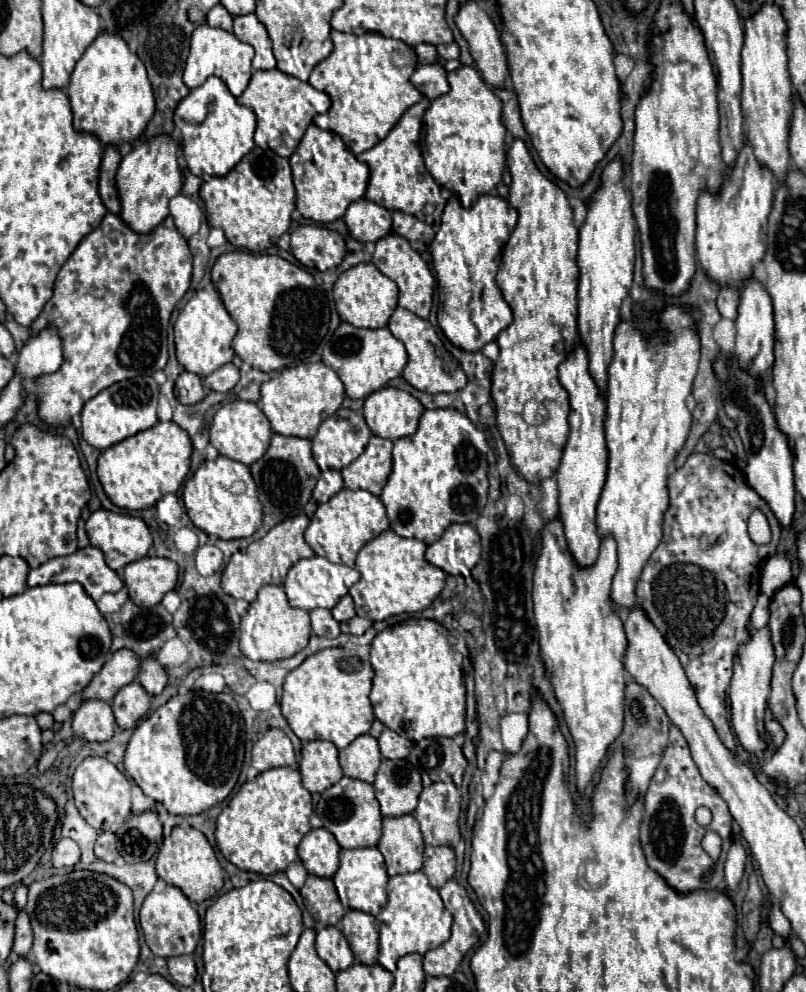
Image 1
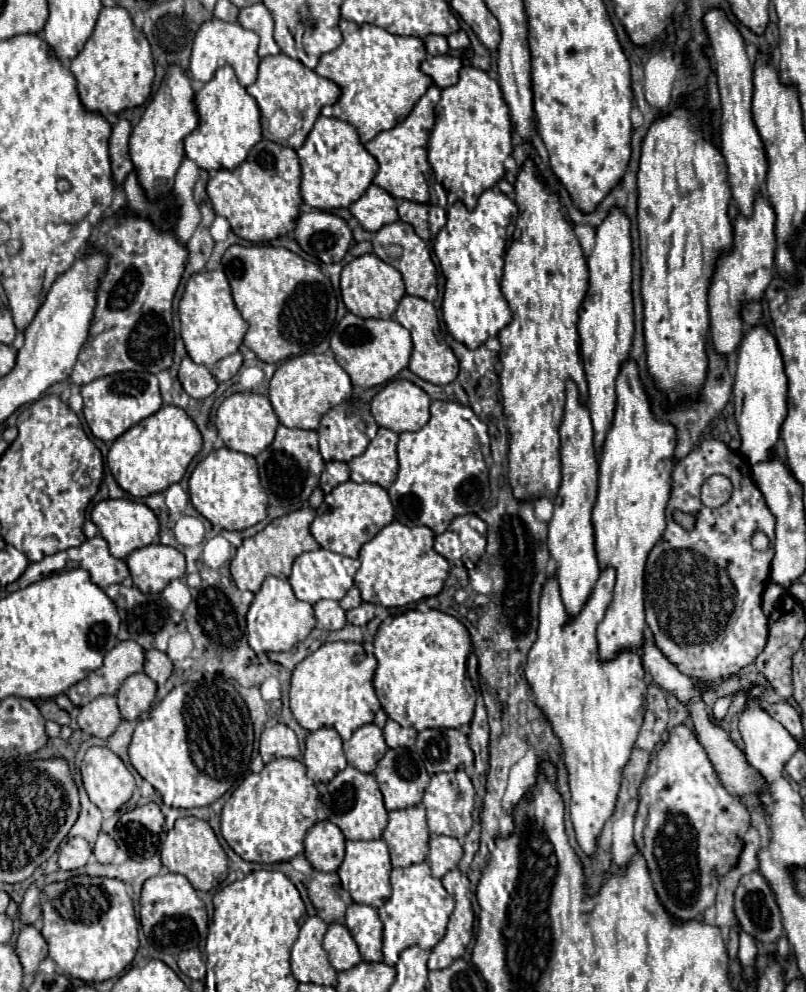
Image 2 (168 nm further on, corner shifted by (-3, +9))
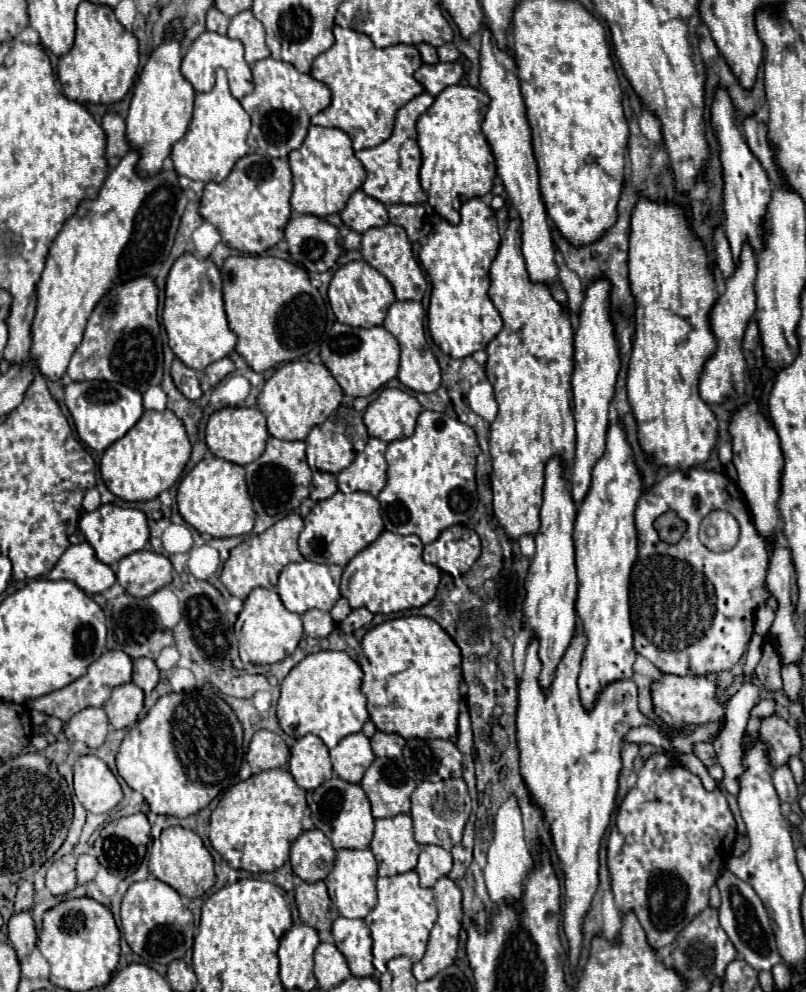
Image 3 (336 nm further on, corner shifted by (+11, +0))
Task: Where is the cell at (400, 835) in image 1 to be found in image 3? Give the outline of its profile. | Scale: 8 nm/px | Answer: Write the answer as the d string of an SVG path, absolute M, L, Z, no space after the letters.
M409 814L375 820L375 834L369 850L379 864L379 876L395 876L417 866L421 846L413 838Z

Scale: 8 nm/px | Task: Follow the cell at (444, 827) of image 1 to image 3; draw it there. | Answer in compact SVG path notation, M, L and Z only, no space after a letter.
M441 780L441 782L423 782L411 796L411 818L415 828L415 840L419 844L437 844L445 850L451 850L461 842L465 822L471 812L471 798L467 794L467 784L463 780Z

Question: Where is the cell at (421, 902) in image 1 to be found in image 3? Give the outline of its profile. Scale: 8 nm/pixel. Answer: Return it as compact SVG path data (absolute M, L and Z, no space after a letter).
M413 870L391 878L379 878L377 894L379 902L369 912L365 922L371 928L373 938L373 966L383 974L383 968L391 958L407 956L411 962L419 962L423 958L429 932L437 920L437 904L433 900L431 888L419 886L419 876Z

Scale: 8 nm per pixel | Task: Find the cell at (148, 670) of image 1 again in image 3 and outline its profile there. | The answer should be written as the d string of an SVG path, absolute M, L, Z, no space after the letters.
M151 658L133 660L133 684L137 684L145 694L149 694L159 682L159 670Z

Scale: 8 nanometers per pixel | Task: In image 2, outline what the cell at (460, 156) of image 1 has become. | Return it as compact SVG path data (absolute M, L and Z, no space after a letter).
M463 67L459 71L459 83L451 85L441 91L441 101L437 103L435 111L435 129L429 137L429 163L433 167L435 179L445 187L445 191L455 193L459 201L465 203L469 211L475 209L475 203L479 195L495 183L499 183L505 175L505 159L511 155L513 143L511 143L511 119L509 109L503 101L501 89L497 81L493 81L485 71L475 67Z

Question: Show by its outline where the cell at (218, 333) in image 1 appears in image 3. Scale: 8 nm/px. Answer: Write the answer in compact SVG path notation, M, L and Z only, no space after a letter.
M193 254L177 258L167 276L163 326L167 330L169 346L175 356L193 370L205 370L209 364L225 358L235 348L237 336L227 326L223 308L221 274L209 258L199 260Z

